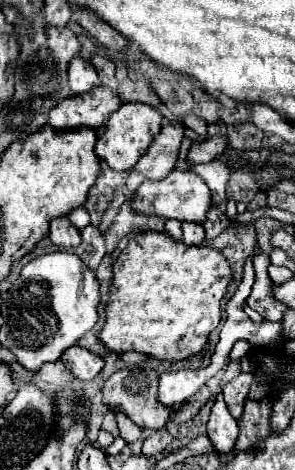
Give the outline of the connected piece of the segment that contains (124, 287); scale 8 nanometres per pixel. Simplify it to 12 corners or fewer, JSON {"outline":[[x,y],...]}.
{"outline":[[137,233],[113,263],[113,353],[205,349],[233,281],[209,245]]}

